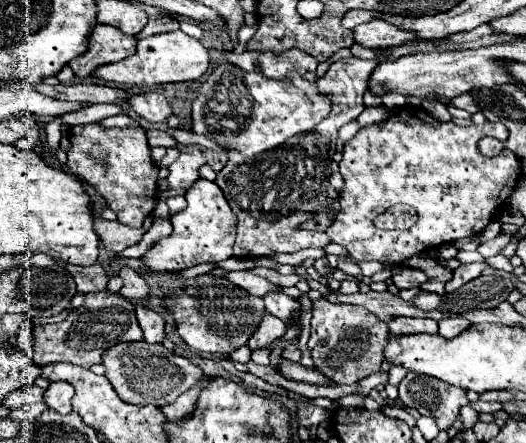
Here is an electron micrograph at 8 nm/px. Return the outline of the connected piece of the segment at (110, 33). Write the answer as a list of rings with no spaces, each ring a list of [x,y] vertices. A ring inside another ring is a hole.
[[[98,24],[90,34],[88,50],[76,60],[70,62],[72,70],[78,78],[88,78],[98,66],[120,62],[120,58],[128,58],[136,52],[136,38],[128,36],[114,26]]]

